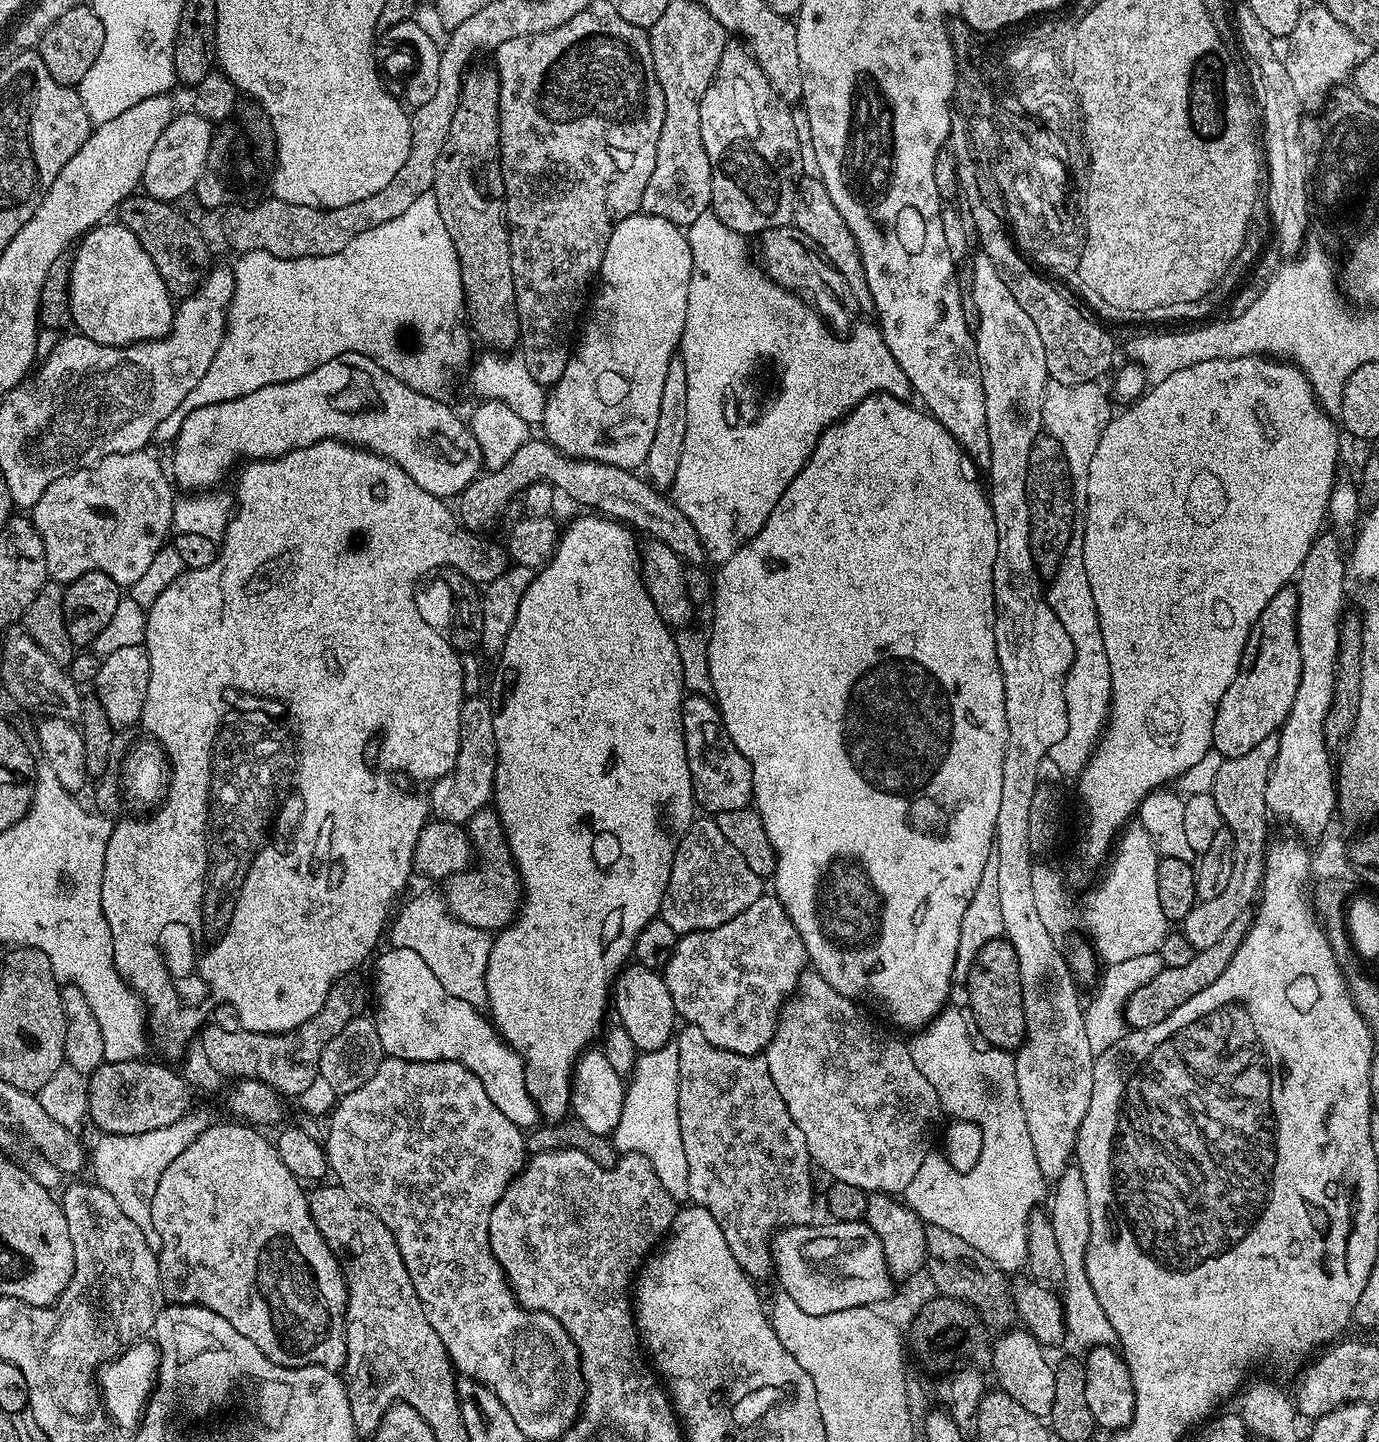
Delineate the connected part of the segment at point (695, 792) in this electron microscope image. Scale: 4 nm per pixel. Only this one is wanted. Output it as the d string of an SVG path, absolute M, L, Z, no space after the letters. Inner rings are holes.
M685 695L682 706L682 722L680 723L684 731L684 741L686 742L686 758L690 766L690 778L692 779L692 798L697 809L705 808L705 813L715 814L726 810L742 810L753 803L752 799L752 767L750 762L734 746L730 734L724 725L724 716L716 707L715 699L708 696Z

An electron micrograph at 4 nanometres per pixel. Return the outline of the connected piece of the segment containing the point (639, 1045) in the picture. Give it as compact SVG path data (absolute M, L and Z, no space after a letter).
M635 962L625 965L613 980L612 1006L620 1018L619 1025L629 1034L637 1051L658 1052L662 1046L671 1043L678 1017L669 988L659 971Z

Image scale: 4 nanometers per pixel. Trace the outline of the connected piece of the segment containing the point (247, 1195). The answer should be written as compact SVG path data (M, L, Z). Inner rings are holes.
M232 1122L236 1124L216 1124L209 1123L208 1128L202 1134L198 1134L198 1138L194 1138L194 1142L190 1142L190 1146L186 1146L186 1150L182 1150L182 1154L178 1154L178 1158L174 1158L174 1162L170 1162L170 1166L166 1166L166 1170L162 1173L162 1178L158 1178L158 1190L154 1190L154 1198L150 1202L150 1214L154 1218L154 1230L158 1230L158 1238L162 1238L162 1246L158 1253L160 1261L160 1288L164 1292L168 1304L197 1304L206 1310L214 1310L214 1314L218 1314L222 1318L226 1318L226 1322L230 1322L230 1326L234 1326L234 1330L238 1330L238 1334L242 1334L242 1338L250 1338L250 1342L254 1342L254 1346L258 1346L258 1350L262 1350L262 1354L266 1354L266 1358L270 1358L270 1362L281 1364L284 1368L301 1368L302 1366L322 1366L326 1370L339 1373L346 1362L346 1338L344 1337L344 1311L348 1305L348 1283L344 1281L344 1270L340 1267L339 1260L330 1250L330 1246L322 1238L322 1234L318 1230L318 1226L314 1222L314 1218L308 1212L309 1193L303 1192L301 1181L296 1179L294 1174L290 1174L290 1170L286 1170L286 1166L282 1162L282 1158L278 1158L278 1150L275 1143L271 1139L268 1140L263 1136L263 1131L257 1130L255 1127L249 1126L244 1122Z

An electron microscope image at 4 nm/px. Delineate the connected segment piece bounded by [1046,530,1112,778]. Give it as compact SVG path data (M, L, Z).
M1073 531L1058 570L1047 581L1046 595L1054 614L1058 614L1058 622L1062 622L1066 634L1070 634L1070 642L1074 642L1074 658L1068 677L1064 679L1068 729L1063 738L1058 738L1058 742L1050 746L1047 763L1053 764L1062 775L1076 778L1092 757L1092 751L1104 732L1104 725L1108 723L1108 710L1112 707L1110 662L1106 658L1106 646L1102 642L1098 610L1094 606L1094 593L1090 590L1090 578L1086 578L1083 531Z

